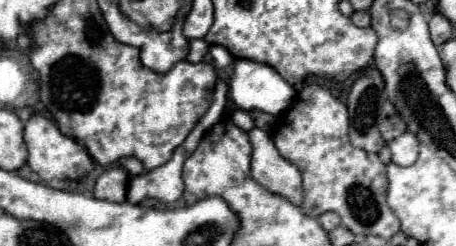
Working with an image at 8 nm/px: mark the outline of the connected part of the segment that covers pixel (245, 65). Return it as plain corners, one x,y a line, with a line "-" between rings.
236,59
234,61
234,75
230,79
230,99
244,111
264,111
270,115
282,115
290,109
294,101
296,89
286,83
270,65
262,65
256,61

